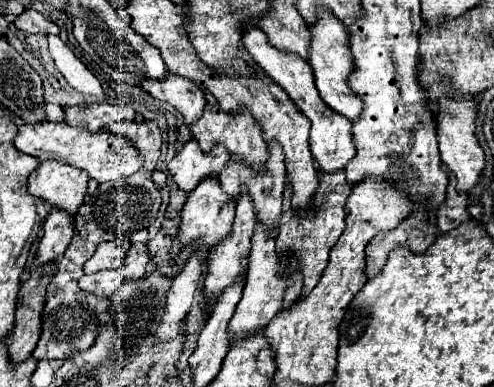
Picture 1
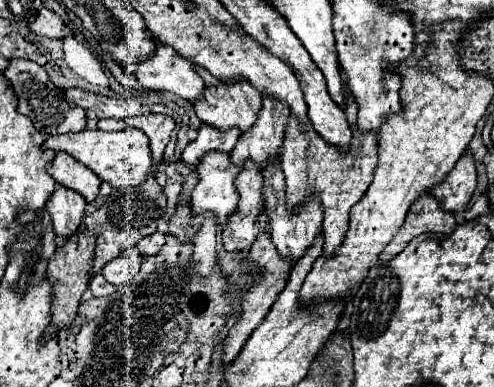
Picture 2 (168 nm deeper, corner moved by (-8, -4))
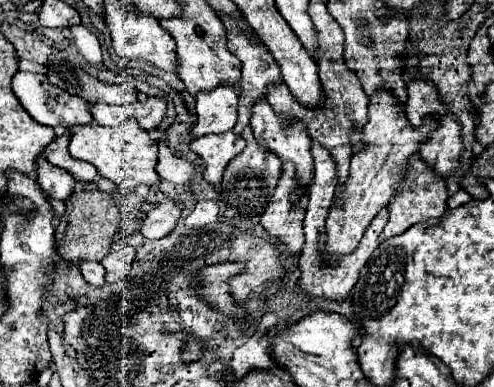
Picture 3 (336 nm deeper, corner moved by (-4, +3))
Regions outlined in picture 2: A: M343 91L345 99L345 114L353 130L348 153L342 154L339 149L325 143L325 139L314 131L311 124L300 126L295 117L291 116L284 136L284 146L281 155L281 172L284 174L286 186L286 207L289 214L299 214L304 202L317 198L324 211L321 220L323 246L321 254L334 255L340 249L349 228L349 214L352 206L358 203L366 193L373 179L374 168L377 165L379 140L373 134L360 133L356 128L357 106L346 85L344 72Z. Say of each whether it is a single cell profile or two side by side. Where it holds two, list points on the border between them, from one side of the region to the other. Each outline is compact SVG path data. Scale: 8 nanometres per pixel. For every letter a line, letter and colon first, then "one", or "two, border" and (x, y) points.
A: one

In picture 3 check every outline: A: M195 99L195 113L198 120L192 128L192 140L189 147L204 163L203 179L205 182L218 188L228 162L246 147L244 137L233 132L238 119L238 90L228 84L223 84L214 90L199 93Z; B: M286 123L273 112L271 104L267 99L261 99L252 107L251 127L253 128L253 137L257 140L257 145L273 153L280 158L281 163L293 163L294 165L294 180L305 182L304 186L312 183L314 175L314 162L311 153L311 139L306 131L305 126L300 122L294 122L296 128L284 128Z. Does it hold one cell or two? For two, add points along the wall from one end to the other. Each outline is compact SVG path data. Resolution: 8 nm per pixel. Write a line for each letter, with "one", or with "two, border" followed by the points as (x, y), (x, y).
A: two, border (232, 131), (208, 133), (192, 139)
B: one

